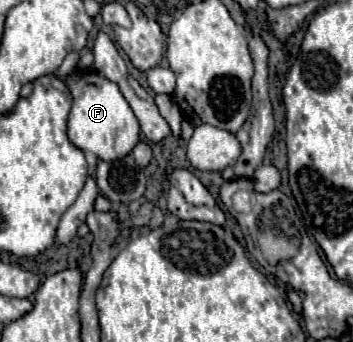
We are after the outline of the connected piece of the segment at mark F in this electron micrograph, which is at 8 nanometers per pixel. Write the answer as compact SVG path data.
M90 69L84 71L74 71L68 77L68 87L72 91L74 103L72 103L72 111L68 117L68 139L82 151L92 151L100 161L116 161L118 157L126 157L126 153L130 153L142 139L140 139L140 125L136 115L132 113L130 105L126 103L124 95L120 93L118 85L114 85L112 81L102 79L100 75L96 75Z

